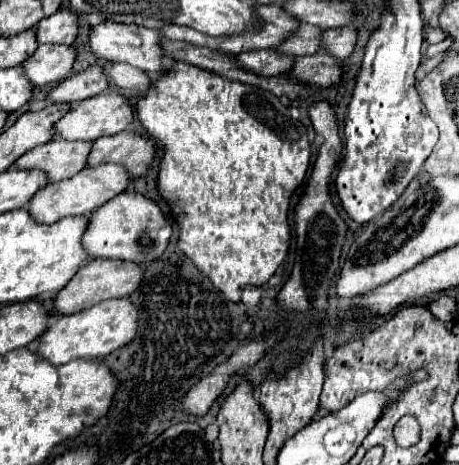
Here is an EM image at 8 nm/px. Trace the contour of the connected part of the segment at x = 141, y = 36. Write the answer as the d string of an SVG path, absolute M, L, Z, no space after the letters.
M105 22L101 26L95 26L89 34L89 46L93 48L93 54L99 58L105 58L110 63L127 62L133 68L141 68L147 74L153 74L153 78L157 78L159 74L165 74L167 68L159 66L159 60L163 58L161 52L161 38L159 38L159 30L151 30L151 28L139 28L135 24L117 24L117 22Z

